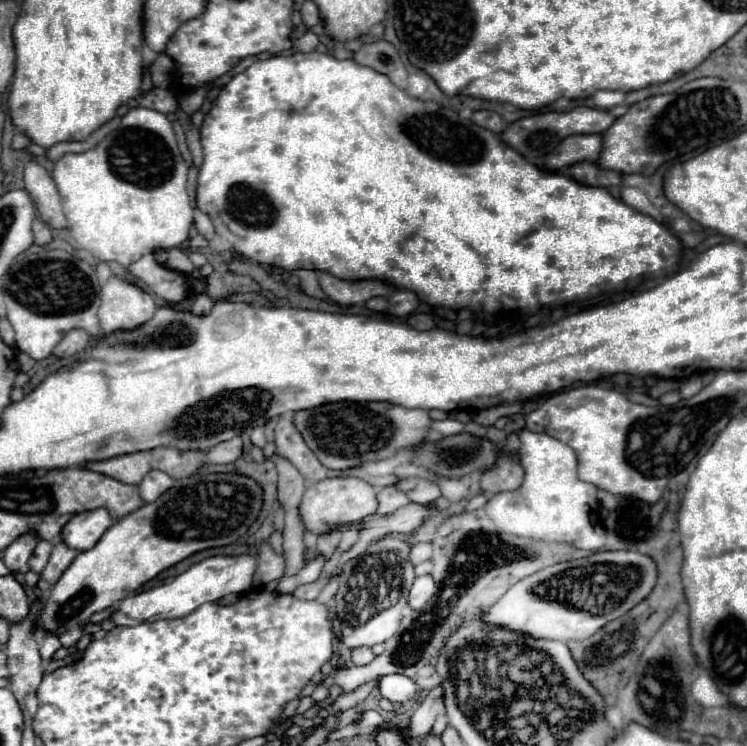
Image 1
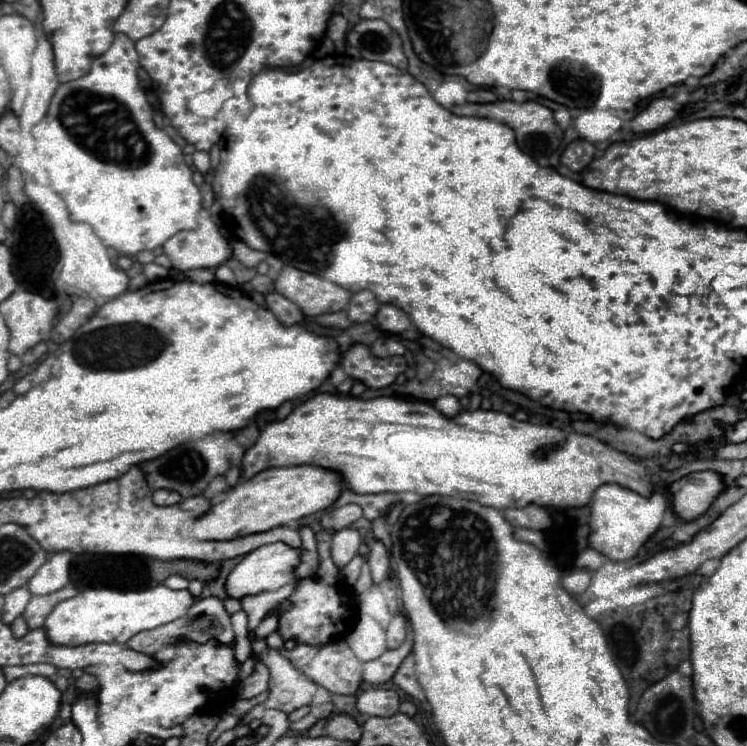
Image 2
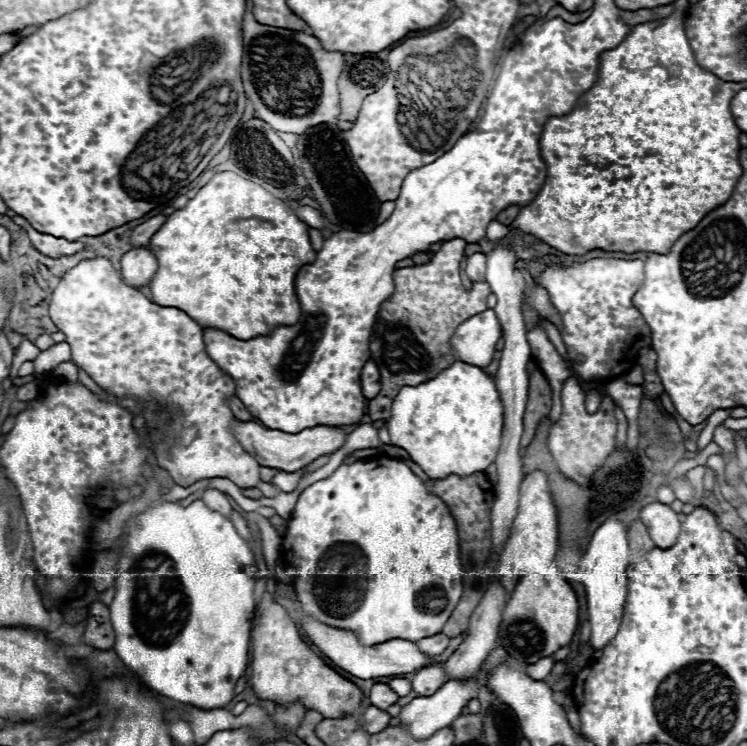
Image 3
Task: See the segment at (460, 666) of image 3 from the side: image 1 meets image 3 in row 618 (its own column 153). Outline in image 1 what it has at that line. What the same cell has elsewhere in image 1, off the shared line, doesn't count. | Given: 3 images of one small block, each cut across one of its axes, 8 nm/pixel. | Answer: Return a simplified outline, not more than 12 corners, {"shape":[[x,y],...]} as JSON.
{"shape":[[150,470],[138,488],[144,502],[154,502],[174,480]]}

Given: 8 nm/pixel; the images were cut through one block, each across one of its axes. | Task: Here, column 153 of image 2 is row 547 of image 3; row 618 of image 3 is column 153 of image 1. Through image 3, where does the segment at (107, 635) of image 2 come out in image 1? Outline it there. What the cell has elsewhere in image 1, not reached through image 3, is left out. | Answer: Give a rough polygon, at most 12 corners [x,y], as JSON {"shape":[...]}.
{"shape":[[212,556],[128,596],[118,626],[182,618],[252,586],[256,556]]}

